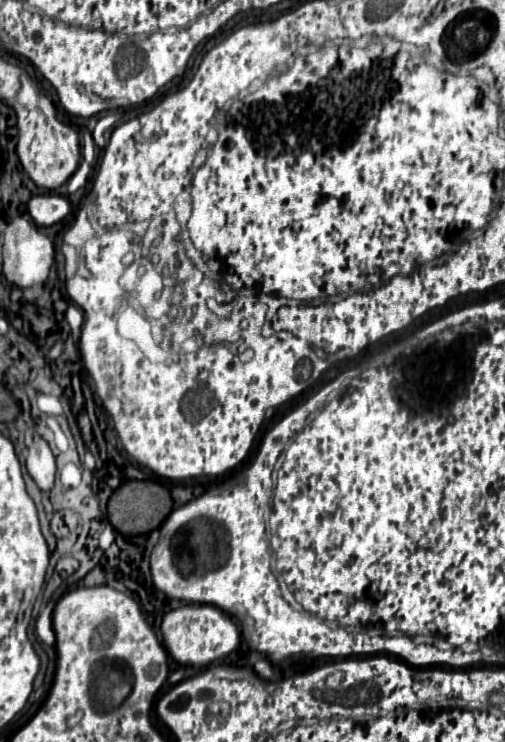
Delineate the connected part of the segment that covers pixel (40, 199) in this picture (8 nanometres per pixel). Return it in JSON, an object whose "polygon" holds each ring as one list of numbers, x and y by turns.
{"polygon":[[57,193,33,195,29,201,29,215,39,227,47,227,61,221,69,213,69,209,69,201]]}

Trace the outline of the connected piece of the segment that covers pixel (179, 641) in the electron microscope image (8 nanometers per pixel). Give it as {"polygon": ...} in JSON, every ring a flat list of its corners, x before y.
{"polygon":[[187,603,179,609,169,611,161,623,161,635,169,655,183,667,209,665,215,659,233,653,243,641,243,635,233,617,223,609,207,603]]}

